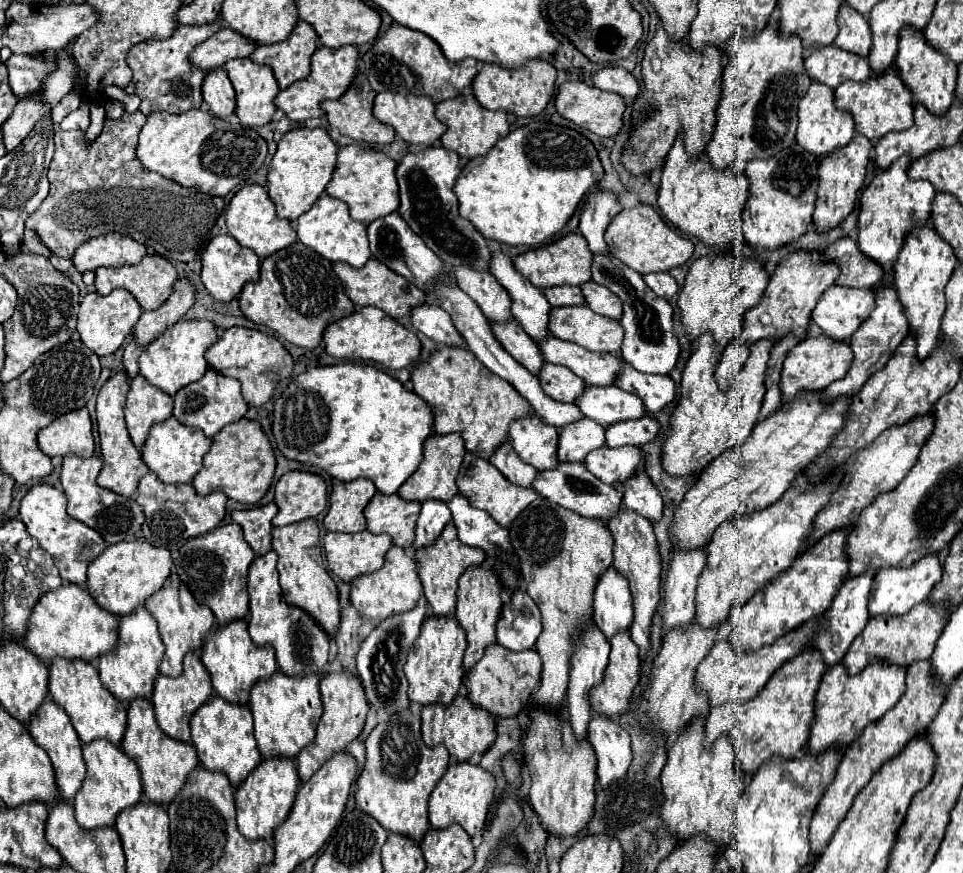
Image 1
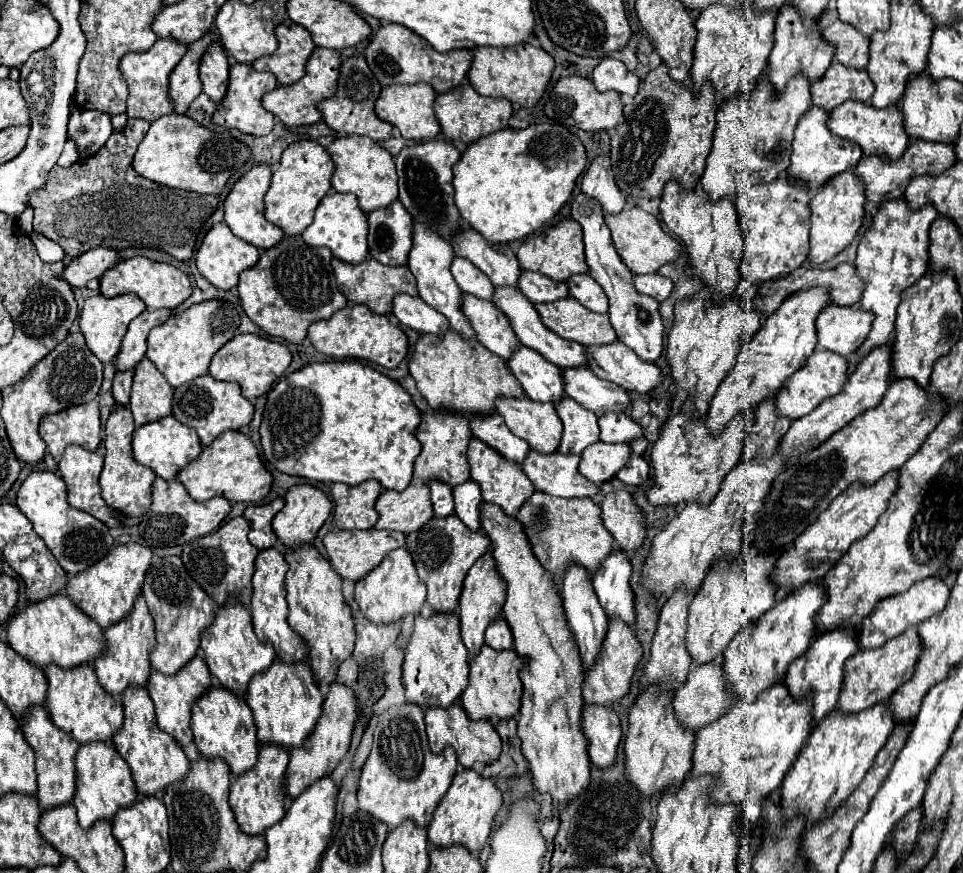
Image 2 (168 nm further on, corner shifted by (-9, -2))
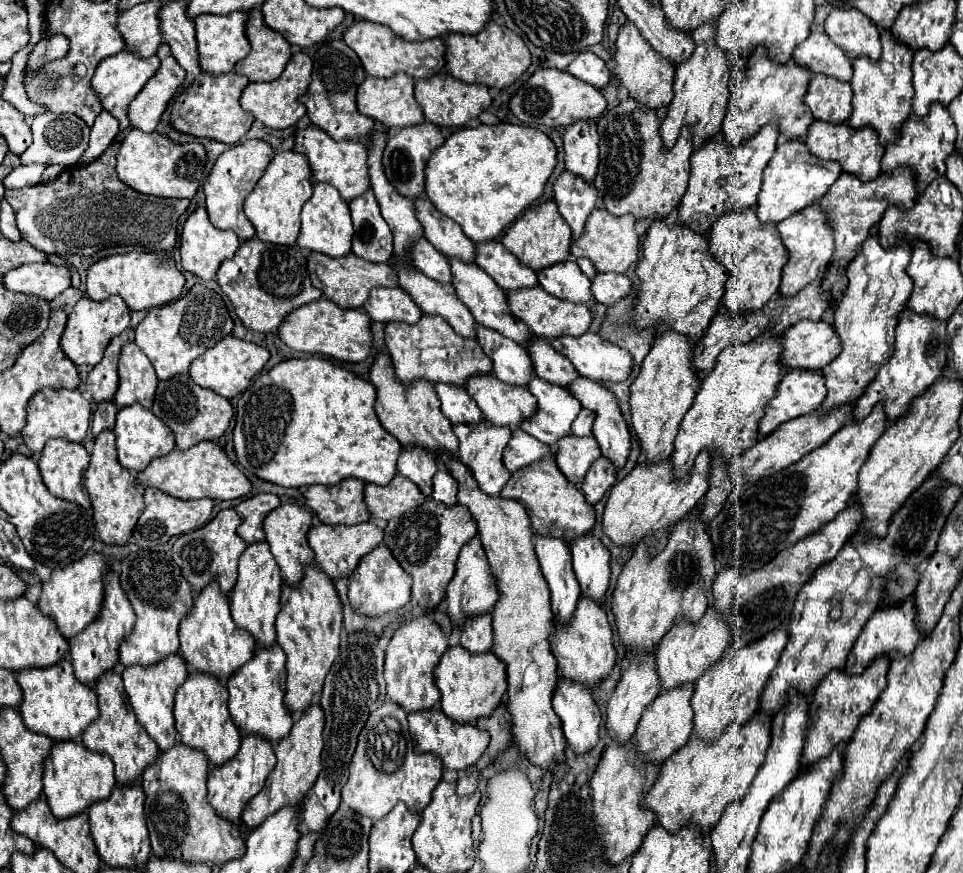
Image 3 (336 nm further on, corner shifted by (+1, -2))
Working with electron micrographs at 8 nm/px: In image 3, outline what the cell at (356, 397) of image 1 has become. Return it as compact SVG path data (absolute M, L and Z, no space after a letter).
M309 357L309 359L281 361L271 371L257 375L255 381L249 385L249 389L245 389L241 393L241 399L237 401L235 427L233 427L233 451L237 455L237 461L249 473L253 473L255 477L259 477L263 481L269 481L269 483L275 483L275 485L281 485L281 487L307 487L307 485L315 485L315 483L335 485L345 477L357 477L357 479L361 479L365 483L375 483L375 485L387 485L393 479L393 475L397 473L397 457L399 457L399 451L401 451L401 443L381 427L381 423L379 423L377 415L375 415L375 409L373 409L375 407L375 395L377 395L375 387L369 381L357 377L355 373L351 373L351 371L347 371L343 367L335 367L327 359Z

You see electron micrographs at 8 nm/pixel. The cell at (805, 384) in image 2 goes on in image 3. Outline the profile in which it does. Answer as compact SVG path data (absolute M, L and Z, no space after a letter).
M789 371L777 385L777 395L765 405L765 413L759 421L759 435L769 435L781 423L815 411L825 395L827 389L821 373Z

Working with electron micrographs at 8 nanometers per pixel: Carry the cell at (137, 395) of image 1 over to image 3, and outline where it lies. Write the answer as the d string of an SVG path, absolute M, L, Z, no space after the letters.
M127 341L121 347L119 355L119 389L115 393L115 405L127 407L139 403L143 407L151 407L157 387L157 375L145 353L135 345L135 341Z

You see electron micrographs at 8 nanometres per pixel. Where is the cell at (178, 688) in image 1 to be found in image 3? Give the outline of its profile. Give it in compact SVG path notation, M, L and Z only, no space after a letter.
M177 655L165 657L163 661L159 661L159 665L149 665L149 667L131 665L131 667L125 667L125 671L123 671L123 685L125 685L125 693L129 697L129 703L137 715L137 719L147 729L147 733L155 739L155 743L159 745L161 751L175 745L177 731L175 731L175 719L173 719L173 701L175 701L177 687L185 679L187 679L187 665Z

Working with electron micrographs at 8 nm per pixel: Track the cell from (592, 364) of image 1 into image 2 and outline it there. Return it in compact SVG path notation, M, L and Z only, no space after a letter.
M495 287L495 297L493 297L493 303L511 319L511 327L515 331L515 335L519 337L519 341L529 347L529 349L535 349L537 353L541 353L547 361L551 361L553 365L561 367L561 369L573 369L573 367L589 367L589 361L587 361L587 349L585 345L581 343L575 343L575 341L567 341L563 337L559 337L557 333L553 333L551 329L547 329L537 313L537 309L533 307L531 301L527 301L527 297L523 297L521 291L517 289L503 289L503 287Z

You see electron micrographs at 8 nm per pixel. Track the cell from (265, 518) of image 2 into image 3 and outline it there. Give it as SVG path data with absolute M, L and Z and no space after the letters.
M261 493L261 495L253 495L249 499L243 499L235 511L241 517L241 525L237 529L239 537L243 537L247 543L257 543L265 539L263 533L263 519L281 505L277 495L271 493Z

